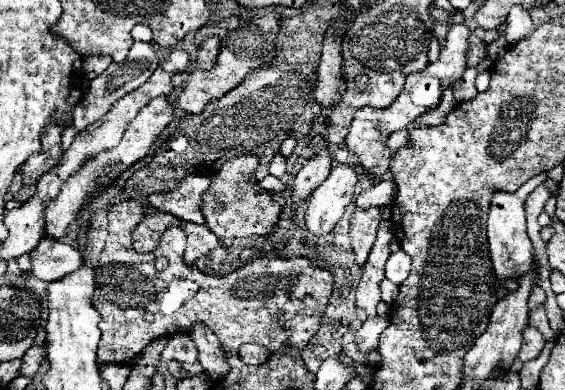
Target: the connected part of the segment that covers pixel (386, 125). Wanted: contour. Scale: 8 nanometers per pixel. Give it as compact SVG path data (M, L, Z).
M463 23L453 25L447 33L447 41L441 47L441 55L435 63L429 63L423 71L419 73L411 73L405 81L405 87L401 91L401 95L387 107L387 109L373 109L373 107L361 107L359 111L355 111L349 135L345 139L345 145L349 151L353 151L359 157L361 167L369 173L371 179L383 177L389 171L389 163L391 163L391 155L387 149L387 137L393 131L405 129L417 115L429 111L431 107L439 105L441 93L445 87L453 85L455 81L461 79L461 73L467 67L467 37L469 37L471 29L465 27Z

